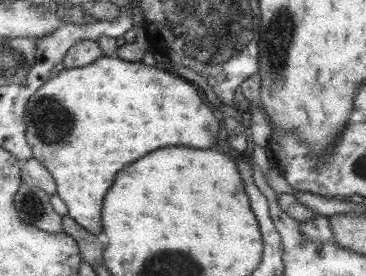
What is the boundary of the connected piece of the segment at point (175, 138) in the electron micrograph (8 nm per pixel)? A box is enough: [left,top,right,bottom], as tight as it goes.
[23,55,219,235]

